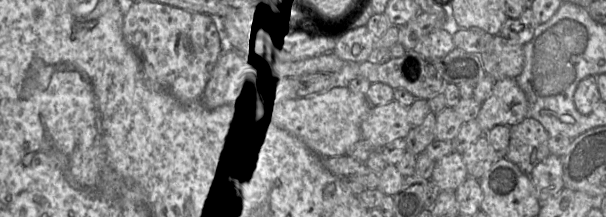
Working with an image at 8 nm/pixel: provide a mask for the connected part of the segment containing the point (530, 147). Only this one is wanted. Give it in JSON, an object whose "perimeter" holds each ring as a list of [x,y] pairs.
{"perimeter":[[[526,117],[519,124],[510,127],[510,140],[505,158],[514,163],[523,173],[530,175],[539,163],[551,155],[548,146],[549,138],[549,133],[539,121]]]}

